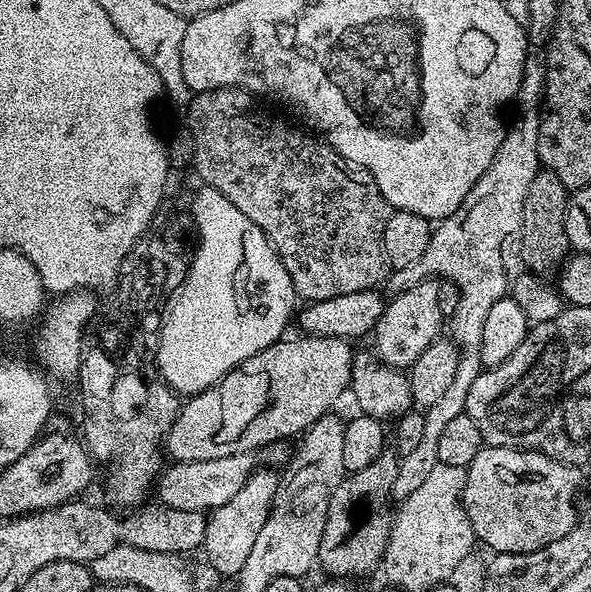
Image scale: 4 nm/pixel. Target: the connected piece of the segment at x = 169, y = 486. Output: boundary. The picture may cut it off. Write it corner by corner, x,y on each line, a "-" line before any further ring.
286,440
275,441
271,445
254,453
241,455
224,455
222,459
197,459
196,461
177,461
168,464
159,475
157,493
158,504
177,507
179,511
193,510
207,513
229,503
256,469
263,467
283,467
291,459
292,446

